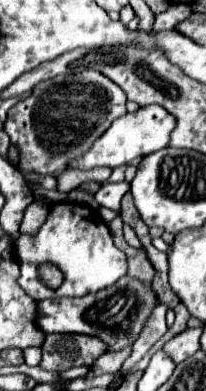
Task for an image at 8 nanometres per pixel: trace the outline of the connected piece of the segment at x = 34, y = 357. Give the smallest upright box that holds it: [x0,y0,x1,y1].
[23,347,42,367]

